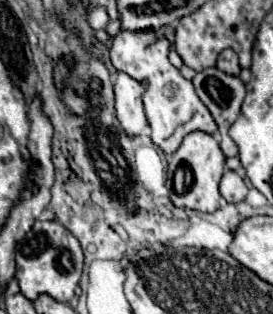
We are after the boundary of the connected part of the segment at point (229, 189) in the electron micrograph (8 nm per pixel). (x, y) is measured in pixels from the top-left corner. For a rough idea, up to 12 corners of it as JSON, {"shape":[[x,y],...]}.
{"shape":[[228,169],[220,181],[220,193],[228,203],[246,199],[248,185]]}

